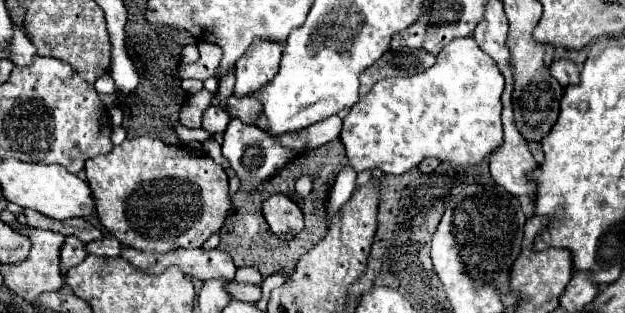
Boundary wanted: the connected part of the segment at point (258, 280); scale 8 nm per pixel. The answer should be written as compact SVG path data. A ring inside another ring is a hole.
M238 268L234 280L246 282L246 284L262 284L262 276L256 268Z

